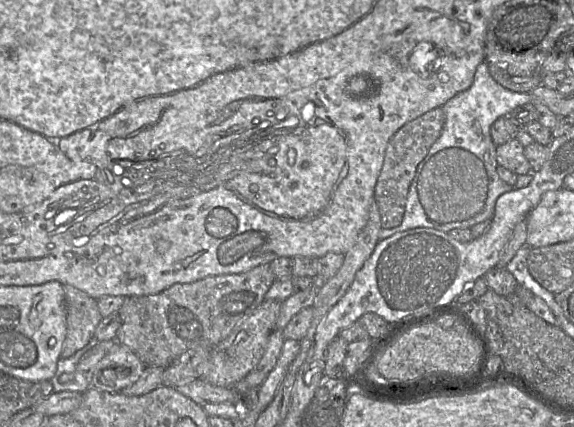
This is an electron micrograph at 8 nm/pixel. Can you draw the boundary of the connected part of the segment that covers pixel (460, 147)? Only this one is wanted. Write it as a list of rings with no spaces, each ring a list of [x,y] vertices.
[[[487,64],[477,66],[472,85],[465,91],[449,99],[441,108],[445,122],[439,138],[430,147],[425,158],[419,163],[415,176],[410,184],[405,212],[401,224],[391,229],[381,228],[379,240],[395,233],[417,227],[433,228],[444,232],[452,229],[471,228],[473,225],[491,220],[495,204],[500,195],[513,188],[521,189],[532,180],[533,173],[518,175],[514,186],[502,181],[497,174],[496,145],[491,138],[491,125],[498,118],[508,116],[516,107],[532,102],[531,93],[519,93],[504,88],[490,75]]]

